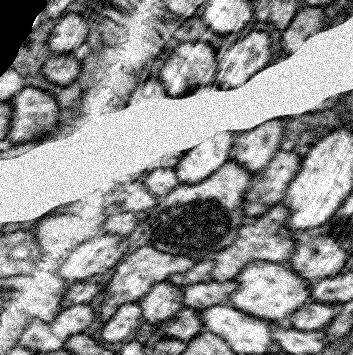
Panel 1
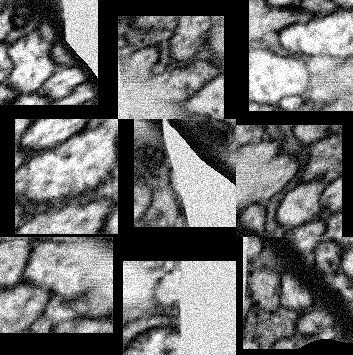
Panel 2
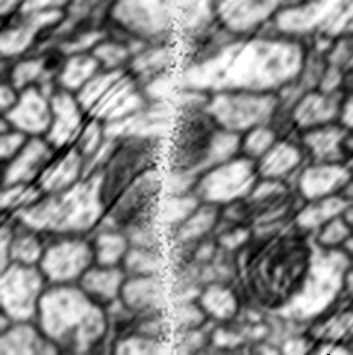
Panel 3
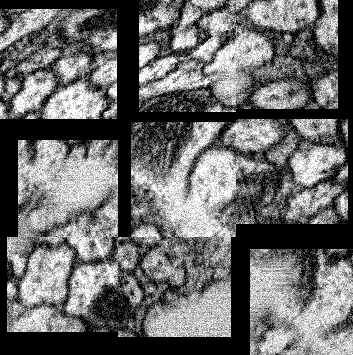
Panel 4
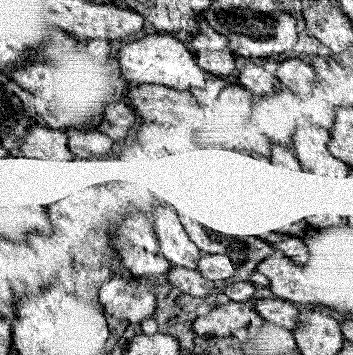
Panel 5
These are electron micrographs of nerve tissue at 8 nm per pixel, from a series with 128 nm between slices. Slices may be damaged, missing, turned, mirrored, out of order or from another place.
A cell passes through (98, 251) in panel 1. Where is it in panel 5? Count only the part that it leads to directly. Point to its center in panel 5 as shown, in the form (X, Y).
(318, 337)

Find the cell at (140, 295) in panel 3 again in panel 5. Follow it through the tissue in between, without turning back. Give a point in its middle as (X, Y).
(223, 319)

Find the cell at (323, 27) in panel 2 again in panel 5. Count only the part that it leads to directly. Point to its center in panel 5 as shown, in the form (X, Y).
(66, 12)

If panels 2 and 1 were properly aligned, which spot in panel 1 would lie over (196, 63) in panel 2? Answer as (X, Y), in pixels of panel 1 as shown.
(341, 240)

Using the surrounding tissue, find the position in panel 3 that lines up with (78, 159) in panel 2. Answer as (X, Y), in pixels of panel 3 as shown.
(86, 194)

